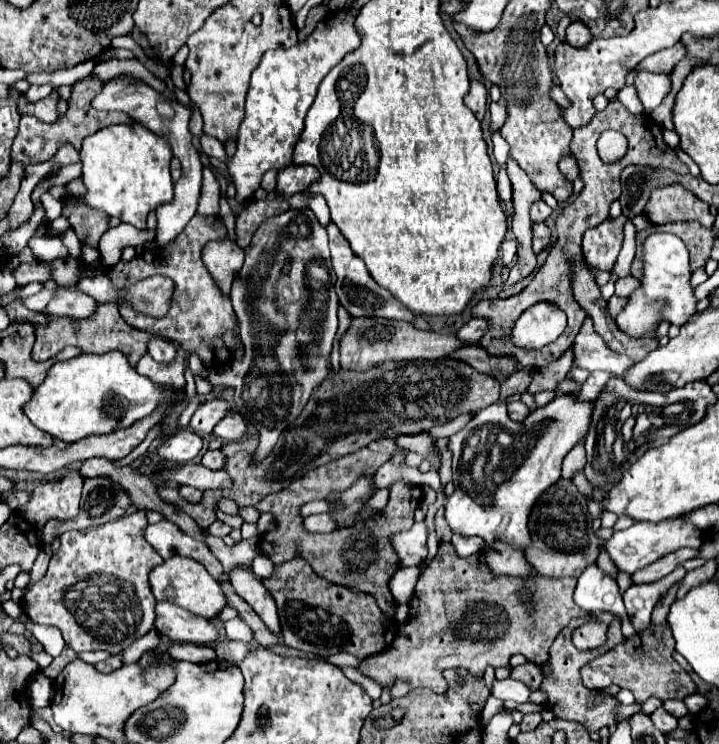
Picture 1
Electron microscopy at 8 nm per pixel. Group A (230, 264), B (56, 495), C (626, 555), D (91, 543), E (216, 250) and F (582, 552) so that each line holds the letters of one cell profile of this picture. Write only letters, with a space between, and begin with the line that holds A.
A E
B
C
D
F

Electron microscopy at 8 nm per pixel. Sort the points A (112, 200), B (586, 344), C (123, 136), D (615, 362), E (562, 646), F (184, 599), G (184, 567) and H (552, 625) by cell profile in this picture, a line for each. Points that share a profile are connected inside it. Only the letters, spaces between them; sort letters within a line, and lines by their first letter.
A C
B D
E
F G
H

